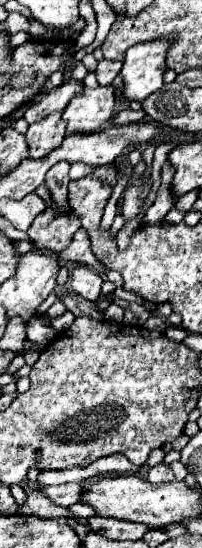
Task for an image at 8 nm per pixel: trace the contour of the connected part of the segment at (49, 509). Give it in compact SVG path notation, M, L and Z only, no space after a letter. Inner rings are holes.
M25 487L29 499L27 503L21 507L19 513L27 513L27 515L39 515L39 517L69 517L67 509L63 507L55 507L51 505L51 501L43 495L39 495L39 491L33 491L29 487Z

